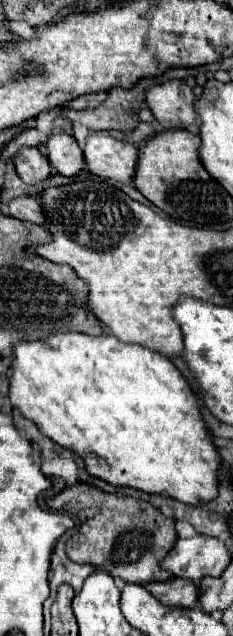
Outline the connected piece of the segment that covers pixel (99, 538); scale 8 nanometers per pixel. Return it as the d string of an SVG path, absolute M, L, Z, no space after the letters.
M75 483L55 495L51 499L51 507L73 513L81 523L77 533L83 533L89 539L79 541L81 537L73 537L73 541L67 543L65 553L71 561L103 567L103 571L111 577L121 577L127 583L167 581L173 577L169 571L161 569L159 563L175 545L175 519L165 517L153 505L133 497L105 493L85 483Z

